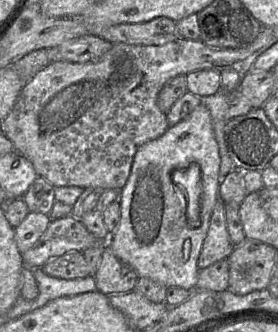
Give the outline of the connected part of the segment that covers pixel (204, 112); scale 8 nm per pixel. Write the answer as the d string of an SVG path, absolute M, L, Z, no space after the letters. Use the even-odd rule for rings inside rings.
M201 104L187 118L169 127L159 138L141 145L134 155L128 180L120 190L120 222L114 234L108 239L113 254L123 263L131 266L139 277L147 277L167 287L181 287L193 291L196 288L199 269L197 267L204 239L207 235L211 214L219 197L220 156L215 139L212 119L208 108ZM191 164L198 164L201 176L200 188L188 196L178 185L179 179L172 179L175 171L186 171ZM192 207L192 225L187 220L187 208Z

